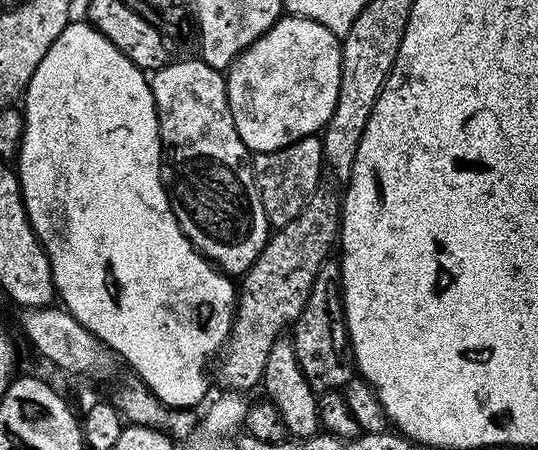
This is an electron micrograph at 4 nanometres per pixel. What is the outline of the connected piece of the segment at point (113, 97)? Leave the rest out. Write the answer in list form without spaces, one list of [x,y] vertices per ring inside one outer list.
[[[72,21],[63,30],[61,37],[57,37],[57,41],[49,45],[49,53],[41,57],[41,65],[37,65],[37,73],[33,73],[21,100],[21,110],[23,140],[17,156],[19,191],[23,195],[31,228],[49,257],[55,290],[58,298],[63,298],[62,306],[82,327],[91,330],[103,342],[104,347],[114,352],[118,358],[120,355],[135,370],[132,372],[165,405],[184,409],[198,408],[198,403],[207,395],[207,358],[215,354],[218,356],[224,350],[227,336],[231,333],[231,322],[235,319],[237,287],[185,237],[171,208],[171,202],[167,200],[167,188],[163,185],[161,174],[159,118],[155,112],[148,76],[90,23]]]

